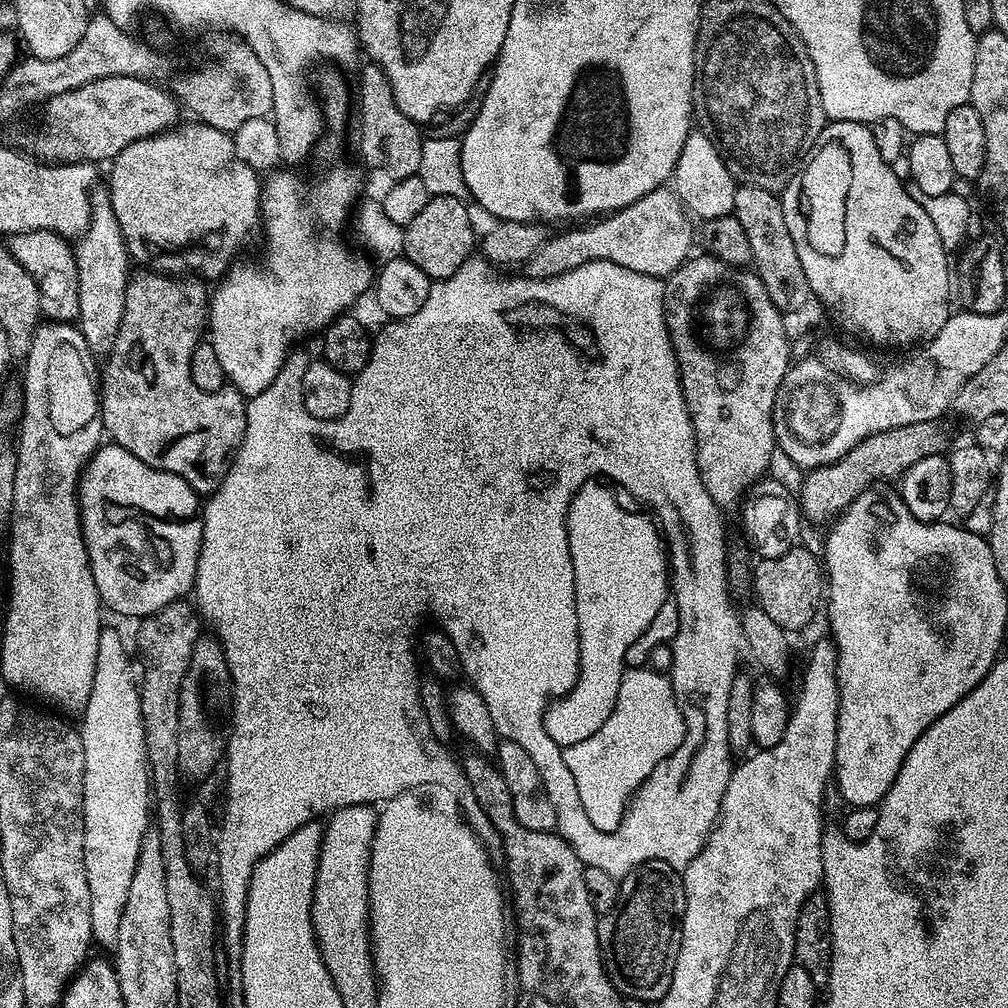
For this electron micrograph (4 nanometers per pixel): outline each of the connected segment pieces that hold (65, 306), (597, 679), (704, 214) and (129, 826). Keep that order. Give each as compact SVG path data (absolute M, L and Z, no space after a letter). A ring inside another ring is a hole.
M56 232L13 233L7 241L12 257L34 278L39 289L41 313L55 323L71 323L78 318L78 288L75 251Z
M589 482L583 484L582 487L574 494L574 498L568 507L568 541L570 542L570 558L574 562L574 598L575 598L575 618L578 624L579 632L579 674L576 675L576 681L572 689L559 697L544 709L544 725L546 726L546 734L550 734L550 738L554 738L557 749L565 748L566 746L574 746L574 742L582 742L586 738L590 738L590 734L597 732L606 722L606 718L610 718L610 714L614 710L614 706L618 702L618 686L626 678L626 665L624 658L626 650L631 646L631 643L643 634L647 626L654 619L654 614L661 609L664 600L670 596L670 564L666 559L666 548L662 543L662 532L655 523L652 524L640 512L631 512L628 508L623 508L618 501L612 497L612 492L608 488L603 488L600 482Z
M694 130L689 133L676 163L672 184L678 199L693 217L699 217L697 219L713 220L733 213L737 185L726 170L715 141L703 131Z
M108 626L101 627L98 638L98 658L94 666L94 686L86 702L78 731L84 747L84 865L86 882L90 882L90 922L92 938L97 945L115 949L118 942L118 922L130 894L130 878L138 862L138 850L150 827L150 784L146 779L144 759L144 731L140 725L138 684L128 673L128 652L124 640Z

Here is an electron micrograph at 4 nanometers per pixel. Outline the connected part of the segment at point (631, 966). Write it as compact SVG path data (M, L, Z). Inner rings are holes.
M647 860L634 870L623 873L620 880L620 903L614 912L616 929L612 932L612 948L605 947L602 952L605 961L612 962L612 959L616 959L617 965L607 965L608 979L619 985L621 997L659 1002L666 994L666 990L670 990L670 978L674 974L680 949L680 927L685 906L684 881L681 873L666 862Z

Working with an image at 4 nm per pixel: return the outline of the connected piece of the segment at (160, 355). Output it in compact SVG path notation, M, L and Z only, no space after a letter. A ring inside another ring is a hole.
M140 270L137 276L135 273L128 281L126 306L122 314L122 322L118 326L116 347L110 353L108 366L105 370L103 367L102 375L98 380L98 391L100 394L99 417L104 422L104 430L110 437L111 443L130 450L130 454L134 454L134 458L146 462L146 466L157 468L158 470L169 472L178 478L182 478L196 493L204 494L205 492L205 494L211 494L216 491L216 488L220 485L220 481L227 477L228 468L232 465L232 459L236 456L236 451L240 449L240 443L246 434L246 410L248 409L248 405L246 397L234 387L225 386L213 392L207 392L206 390L198 390L198 386L194 386L194 378L190 378L190 358L194 354L197 344L201 343L203 336L200 335L205 335L208 309L210 307L210 292L209 289L206 290L203 286L205 287L196 278L173 278L171 275L151 270Z

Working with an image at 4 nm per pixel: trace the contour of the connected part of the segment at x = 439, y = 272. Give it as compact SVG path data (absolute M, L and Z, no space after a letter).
M433 196L404 228L403 255L432 282L450 278L456 273L458 266L462 266L473 255L478 232L476 236L472 229L472 216L468 213L468 206L458 198Z

